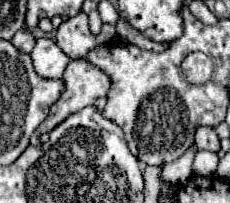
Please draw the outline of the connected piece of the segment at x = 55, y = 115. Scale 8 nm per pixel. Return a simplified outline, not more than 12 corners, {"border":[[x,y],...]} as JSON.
{"border":[[86,59],[70,61],[64,91],[30,145],[110,89]]}

